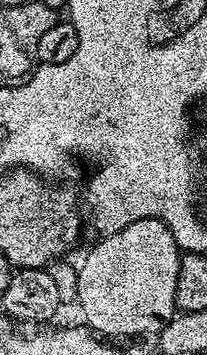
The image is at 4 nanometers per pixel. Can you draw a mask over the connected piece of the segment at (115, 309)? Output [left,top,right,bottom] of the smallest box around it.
[75,218,181,338]

